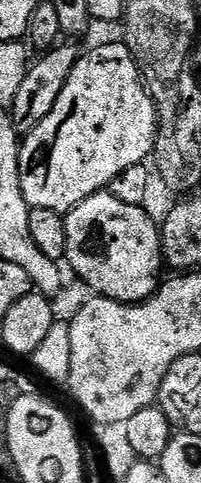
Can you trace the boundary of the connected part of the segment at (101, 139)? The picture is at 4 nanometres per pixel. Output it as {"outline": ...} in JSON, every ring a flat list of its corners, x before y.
{"outline":[[122,41,104,43,93,51,79,56,66,81,54,109,38,121,30,134,23,136,20,144,20,188,29,208,50,209,67,213,74,210,86,197,105,190,130,165,145,162,156,150,158,120,156,106,144,87,138,65,130,49]]}

